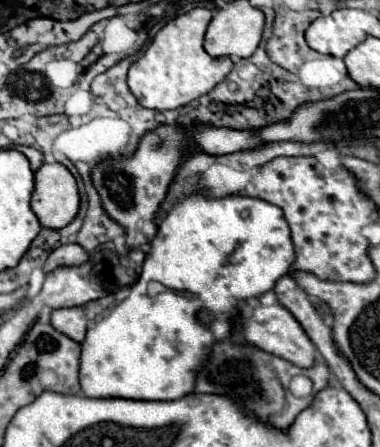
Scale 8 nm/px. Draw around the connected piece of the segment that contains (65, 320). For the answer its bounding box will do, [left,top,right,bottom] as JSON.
[51,306,89,342]

